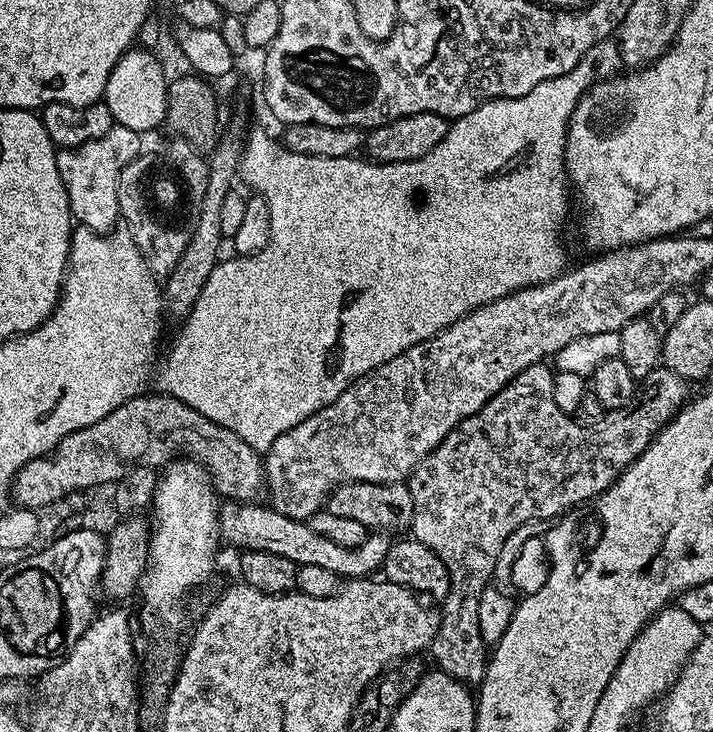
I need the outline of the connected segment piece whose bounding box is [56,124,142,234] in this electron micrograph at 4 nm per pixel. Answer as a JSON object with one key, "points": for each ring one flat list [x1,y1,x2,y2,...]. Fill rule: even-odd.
{"points":[[116,124,102,138,86,142,77,148,62,148,56,153,58,174,70,202,72,219,77,225,101,234,111,232,120,220,118,206,118,174,141,155,141,133]]}

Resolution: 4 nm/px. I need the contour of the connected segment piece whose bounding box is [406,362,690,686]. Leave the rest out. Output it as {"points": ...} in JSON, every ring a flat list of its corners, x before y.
{"points":[[541,362,534,366,526,366,526,370,522,370,522,374,518,374,511,382,502,390,498,390,498,394,494,394,494,398,490,398,490,402,486,402,486,406,482,406,482,410,478,410,474,414,470,414,470,418,460,421,460,425,454,430,450,430,450,434,446,434,444,441,429,454,426,458,422,458,422,462,418,462,418,466,413,470,412,475,408,477,406,483,410,490,410,498,414,498,414,518,412,519,411,535,426,546,430,546,430,550,434,550,434,554,438,554,438,558,442,558,442,562,448,571,450,578,450,586,446,598,442,602,444,613,441,614,440,620,438,616,438,627,435,629,430,645,430,653,436,659,435,667,439,671,445,672,448,676,453,676,459,680,461,684,469,686,479,686,484,681,484,671,488,669,489,653,486,651,486,645,482,634,478,630,478,602,482,602,482,590,490,587,490,581,493,579,495,563,498,562,498,554,501,553,502,546,505,545,506,538,514,533,514,530,529,521,547,522,555,521,557,518,563,517,567,508,572,508,575,504,580,504,583,500,599,497,615,482,623,472,642,454,642,450,646,450,646,446,650,446,650,442,656,433,668,423,669,420,675,418,676,413,688,403,690,399,689,381,683,380,678,374,674,374,670,369,663,366,656,368,650,374,646,374,644,380,639,381,636,394,632,401,621,408,609,408,605,411,602,418,598,418,598,422,590,422,589,424,580,424,576,421,575,415,558,410,558,402,554,402,554,382,552,377,553,369,547,363]]}

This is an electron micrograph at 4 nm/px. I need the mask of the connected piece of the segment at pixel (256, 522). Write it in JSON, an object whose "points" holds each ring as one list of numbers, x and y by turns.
{"points":[[224,502,218,508,218,536,221,541,229,540,236,550,266,550,266,554,278,554,278,558,290,558,299,567,324,566,338,578,368,578,379,573,390,543,384,534,369,534,366,542,357,548,338,546,330,538,322,538,303,520,295,520,277,512,271,506,259,508,256,502]]}

